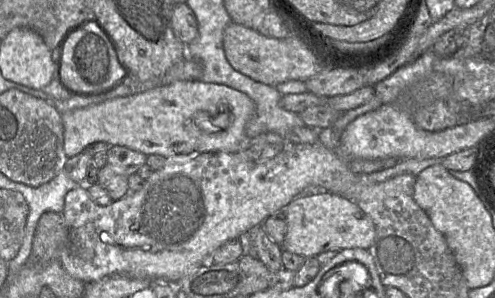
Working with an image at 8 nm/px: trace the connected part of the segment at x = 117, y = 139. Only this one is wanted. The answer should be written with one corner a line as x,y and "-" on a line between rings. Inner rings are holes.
177,81
63,112
64,150
70,158
81,154
93,143
105,142
164,158
192,153
236,153
249,145
245,127
255,112
255,103
249,96
228,86
202,81
-
216,112
221,114
211,118
-
220,118
221,124
215,125
218,134
200,129
210,126
213,119

